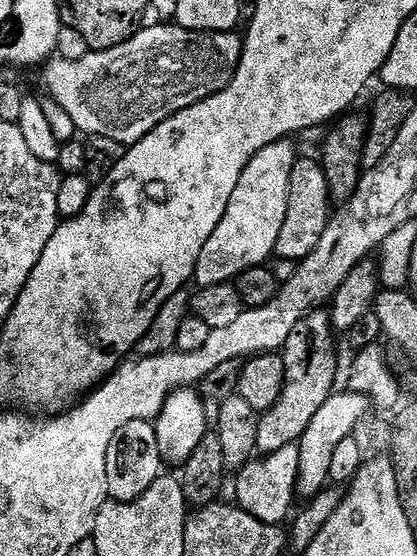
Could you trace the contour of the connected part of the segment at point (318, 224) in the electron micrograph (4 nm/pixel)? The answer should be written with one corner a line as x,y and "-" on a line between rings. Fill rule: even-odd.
297,156
294,171
290,171
290,195
286,207
286,223
282,223
282,232
278,234
275,256
281,261
304,261
322,243
322,235
334,212
334,202
328,184
326,171
315,156

